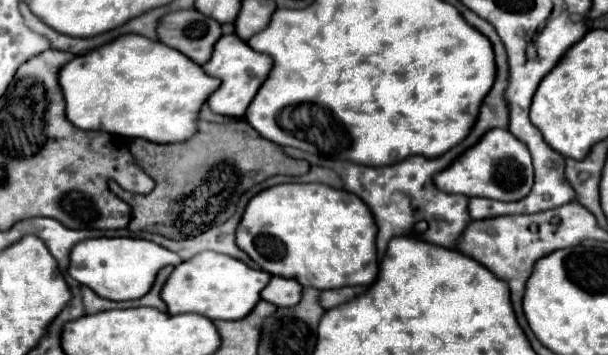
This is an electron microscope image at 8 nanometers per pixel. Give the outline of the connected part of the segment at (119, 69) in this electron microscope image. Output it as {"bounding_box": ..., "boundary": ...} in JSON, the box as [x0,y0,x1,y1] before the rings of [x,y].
{"bounding_box":[59,34,219,144],"boundary":[[[123,34],[115,40],[111,40],[109,44],[103,44],[101,48],[93,48],[93,52],[89,54],[81,54],[81,56],[75,56],[69,64],[65,64],[59,72],[59,84],[61,84],[61,90],[63,90],[63,96],[65,96],[65,102],[67,102],[67,118],[81,130],[101,130],[101,132],[109,132],[109,134],[117,134],[117,136],[127,136],[127,138],[143,138],[143,140],[149,140],[149,142],[157,142],[157,144],[169,144],[169,142],[183,142],[187,138],[191,138],[195,132],[197,132],[197,112],[201,108],[203,102],[207,102],[209,98],[209,92],[213,92],[217,86],[219,86],[219,80],[217,78],[211,78],[207,76],[201,66],[193,64],[189,58],[185,58],[181,52],[173,50],[173,48],[167,48],[165,44],[161,44],[159,40],[149,40],[145,36],[139,36],[139,34]]]}

